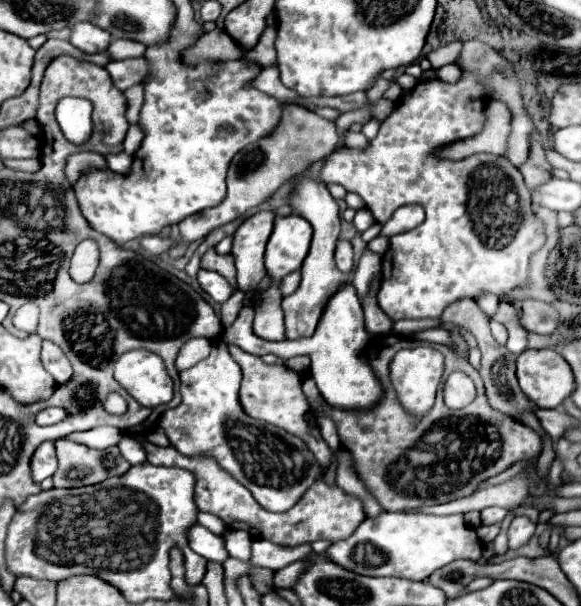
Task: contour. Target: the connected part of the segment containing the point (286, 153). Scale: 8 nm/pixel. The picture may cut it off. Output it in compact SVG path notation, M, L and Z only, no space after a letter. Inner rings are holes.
M286 104L280 110L282 110L282 116L280 116L278 126L270 134L266 134L258 142L246 146L242 152L238 152L234 156L230 170L228 170L228 178L226 178L226 182L228 182L226 198L218 206L206 208L198 214L192 214L178 224L182 242L190 244L194 240L200 240L216 226L236 220L246 210L268 200L284 182L288 182L290 178L298 176L302 170L306 170L308 164L312 164L336 150L338 136L336 136L336 128L330 120L324 120L324 118L316 116L314 112L310 112L302 106L294 106L294 104Z

